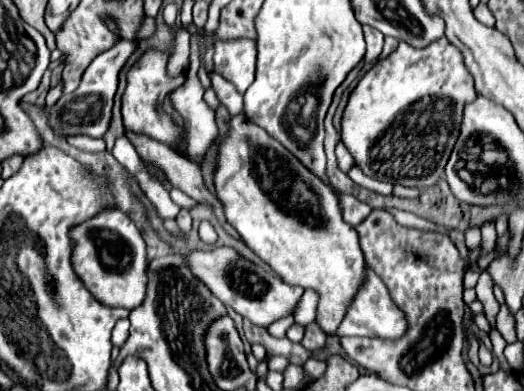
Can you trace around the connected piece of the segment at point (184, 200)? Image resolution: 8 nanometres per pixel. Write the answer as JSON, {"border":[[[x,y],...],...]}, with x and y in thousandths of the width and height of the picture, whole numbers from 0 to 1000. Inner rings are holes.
{"border":[[[328,481],[323,496],[328,514],[332,514],[332,519],[336,519],[345,535],[363,537],[376,524],[372,512],[359,504],[342,483]]]}

